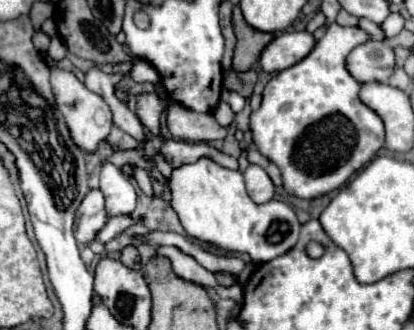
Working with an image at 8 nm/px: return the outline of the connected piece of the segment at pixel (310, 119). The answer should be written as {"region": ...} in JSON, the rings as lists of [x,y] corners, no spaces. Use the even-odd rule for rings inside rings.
{"region":[[[332,23],[308,57],[280,71],[264,87],[262,105],[258,111],[252,111],[250,115],[252,141],[256,143],[258,151],[280,169],[286,193],[302,199],[314,199],[324,193],[330,193],[342,187],[356,171],[370,163],[376,151],[384,145],[382,119],[358,99],[360,83],[354,81],[354,77],[346,71],[344,65],[346,55],[356,45],[362,45],[368,39],[368,33],[360,27],[342,27],[338,23]]]}

